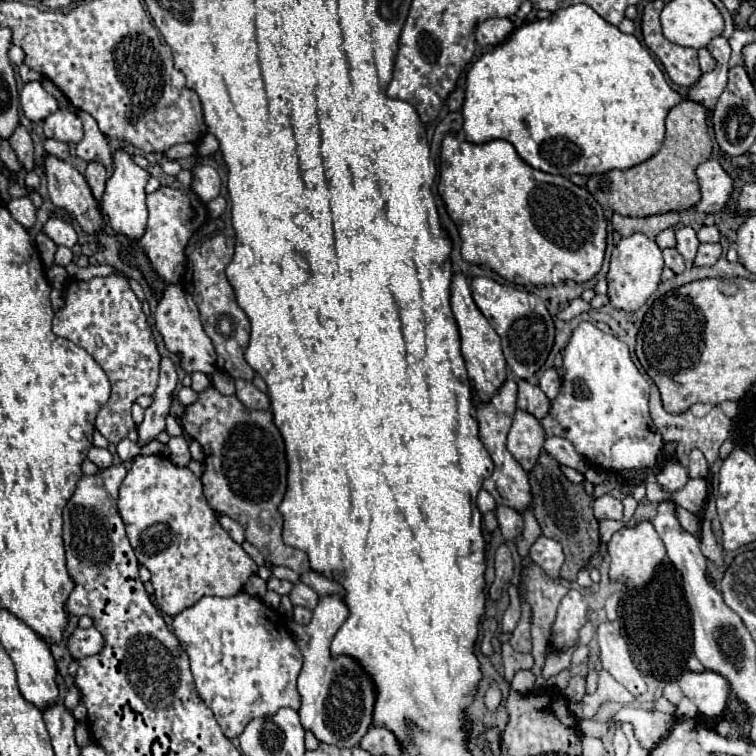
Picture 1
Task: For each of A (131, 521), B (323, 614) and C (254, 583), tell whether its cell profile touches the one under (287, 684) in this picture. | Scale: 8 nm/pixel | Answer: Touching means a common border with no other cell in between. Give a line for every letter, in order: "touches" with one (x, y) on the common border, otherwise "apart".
A: touches (204, 596)
B: touches (302, 662)
C: touches (251, 594)

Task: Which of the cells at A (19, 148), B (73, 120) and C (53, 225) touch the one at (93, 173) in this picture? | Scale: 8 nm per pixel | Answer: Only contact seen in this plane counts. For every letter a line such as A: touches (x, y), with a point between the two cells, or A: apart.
A: apart
B: apart
C: apart

